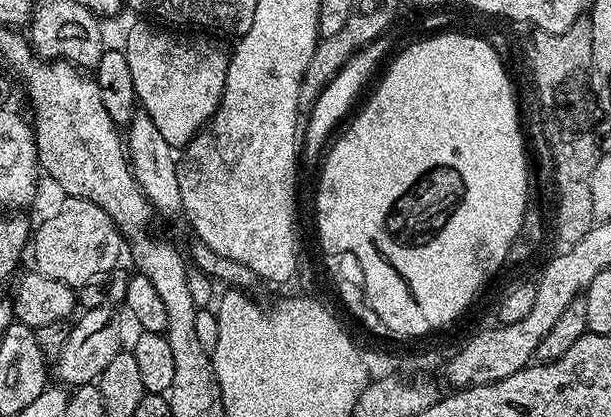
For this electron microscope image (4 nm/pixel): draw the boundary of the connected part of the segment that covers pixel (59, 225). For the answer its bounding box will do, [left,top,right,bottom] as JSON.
[33,196,125,289]

